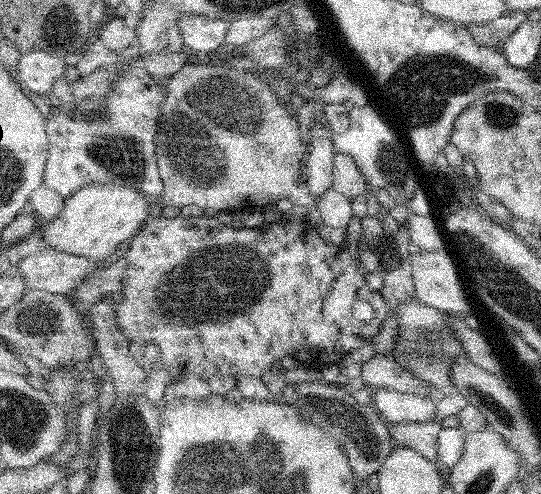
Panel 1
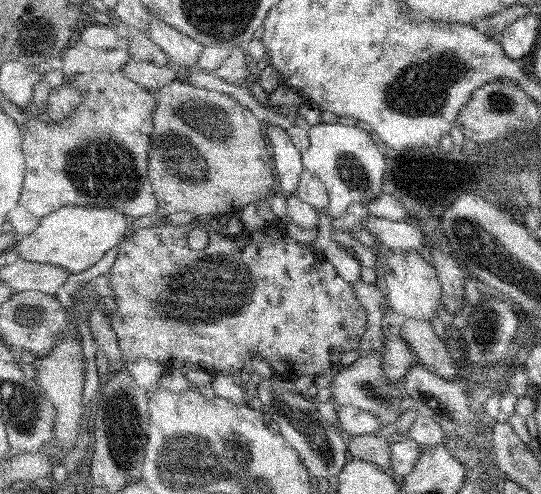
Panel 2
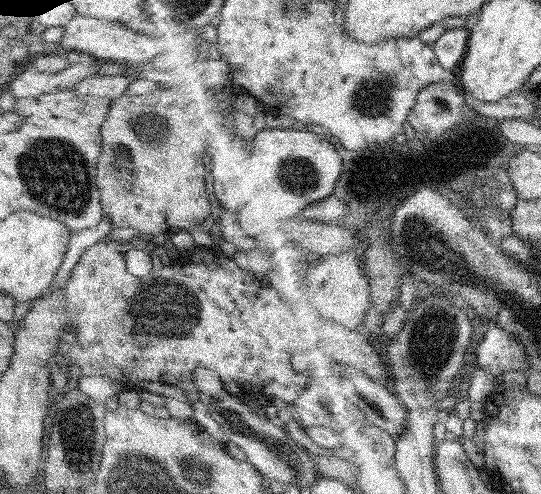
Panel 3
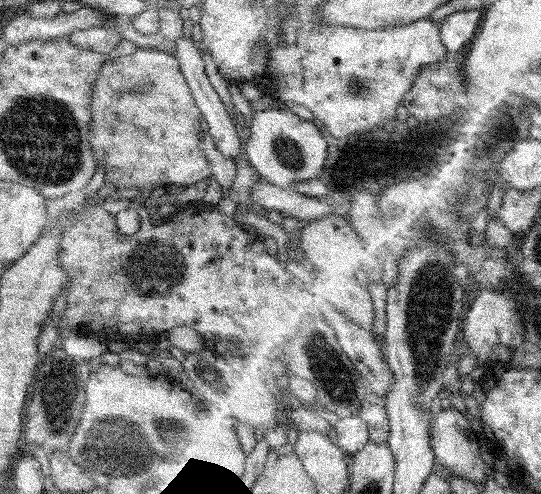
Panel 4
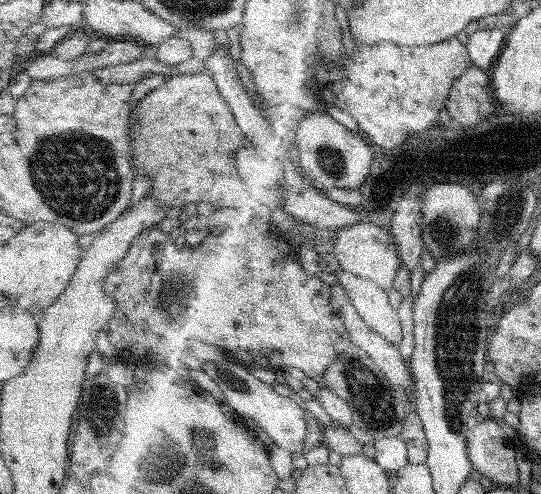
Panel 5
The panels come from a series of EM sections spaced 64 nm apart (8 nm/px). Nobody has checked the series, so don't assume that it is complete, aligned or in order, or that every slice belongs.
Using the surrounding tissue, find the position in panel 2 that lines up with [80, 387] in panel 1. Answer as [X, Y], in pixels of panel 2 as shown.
[75, 377]

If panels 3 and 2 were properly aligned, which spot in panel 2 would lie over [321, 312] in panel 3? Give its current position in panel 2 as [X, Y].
[393, 298]

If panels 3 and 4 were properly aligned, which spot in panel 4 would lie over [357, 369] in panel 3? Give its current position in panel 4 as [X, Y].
[359, 330]

